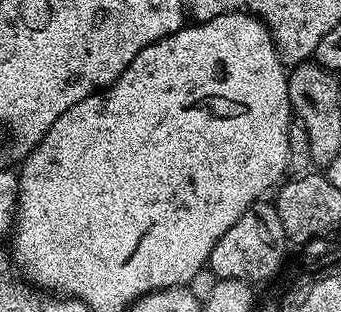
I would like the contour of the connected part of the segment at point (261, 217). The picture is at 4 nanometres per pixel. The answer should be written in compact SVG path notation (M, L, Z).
M259 199L250 204L248 211L244 211L244 215L224 231L224 235L220 235L216 247L212 247L208 266L218 279L235 277L237 281L251 283L266 281L281 267L286 248L286 232L284 223L280 223L277 204L270 202L269 205L266 199Z

